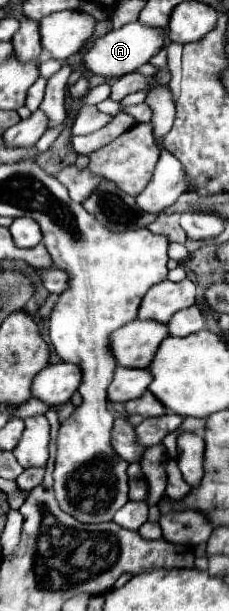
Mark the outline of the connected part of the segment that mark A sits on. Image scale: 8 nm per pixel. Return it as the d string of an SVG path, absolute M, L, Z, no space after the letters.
M135 21L135 23L129 23L129 25L121 27L121 29L109 31L105 37L95 39L93 47L85 55L85 65L87 65L89 71L93 71L97 75L103 75L107 79L121 77L121 75L127 75L127 73L135 71L137 67L145 65L163 47L165 47L163 29L155 29L155 27L149 27L149 25L143 25L143 23Z

